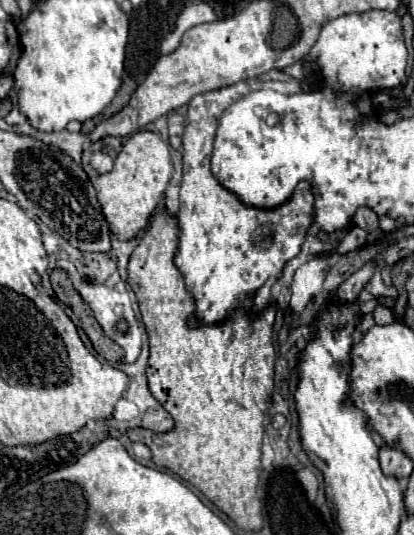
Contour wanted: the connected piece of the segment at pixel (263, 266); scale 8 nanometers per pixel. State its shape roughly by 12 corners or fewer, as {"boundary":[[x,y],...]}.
{"boundary":[[246,79],[192,97],[174,265],[190,327],[218,325],[300,253],[312,223],[302,181],[254,209],[210,171],[216,117]]}

